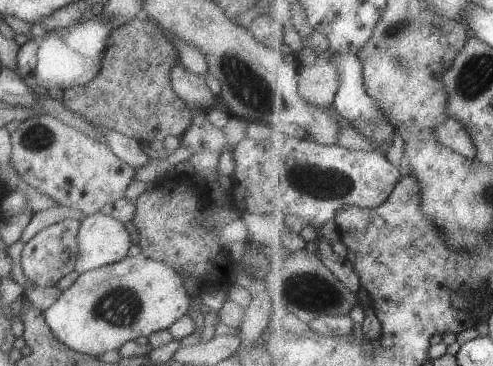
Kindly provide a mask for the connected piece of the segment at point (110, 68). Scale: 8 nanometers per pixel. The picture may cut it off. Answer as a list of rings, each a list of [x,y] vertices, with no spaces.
[[[130,18],[118,28],[111,29],[97,76],[80,88],[65,89],[62,103],[67,110],[78,113],[89,124],[113,129],[146,145],[152,141],[161,141],[167,135],[179,137],[190,125],[192,114],[187,110],[187,105],[172,91],[170,85],[169,73],[177,62],[179,60],[176,48],[167,44],[165,32],[158,29],[152,19]]]

